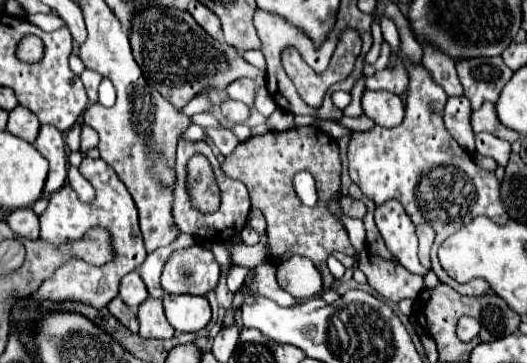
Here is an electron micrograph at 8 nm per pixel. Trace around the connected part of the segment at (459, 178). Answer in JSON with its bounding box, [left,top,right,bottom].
[347,64,509,296]

